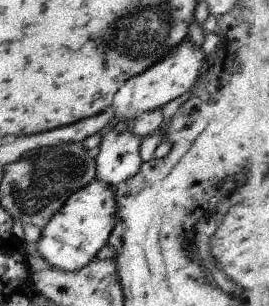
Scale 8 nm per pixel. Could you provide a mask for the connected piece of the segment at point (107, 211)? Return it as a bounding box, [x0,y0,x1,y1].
[37,178,116,271]

